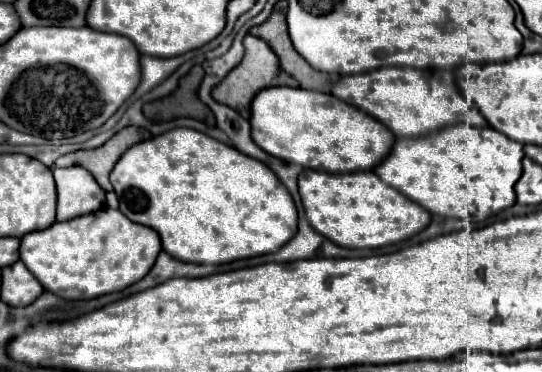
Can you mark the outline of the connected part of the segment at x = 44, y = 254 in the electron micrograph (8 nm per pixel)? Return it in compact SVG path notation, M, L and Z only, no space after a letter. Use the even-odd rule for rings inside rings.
M109 207L99 209L97 213L75 217L71 221L53 223L49 229L43 231L27 233L21 239L21 249L19 249L21 261L37 277L37 281L41 281L43 289L61 299L93 299L105 293L123 291L125 287L137 283L149 273L159 251L161 251L161 241L157 233L153 233L153 229L137 225L129 221L121 211Z

